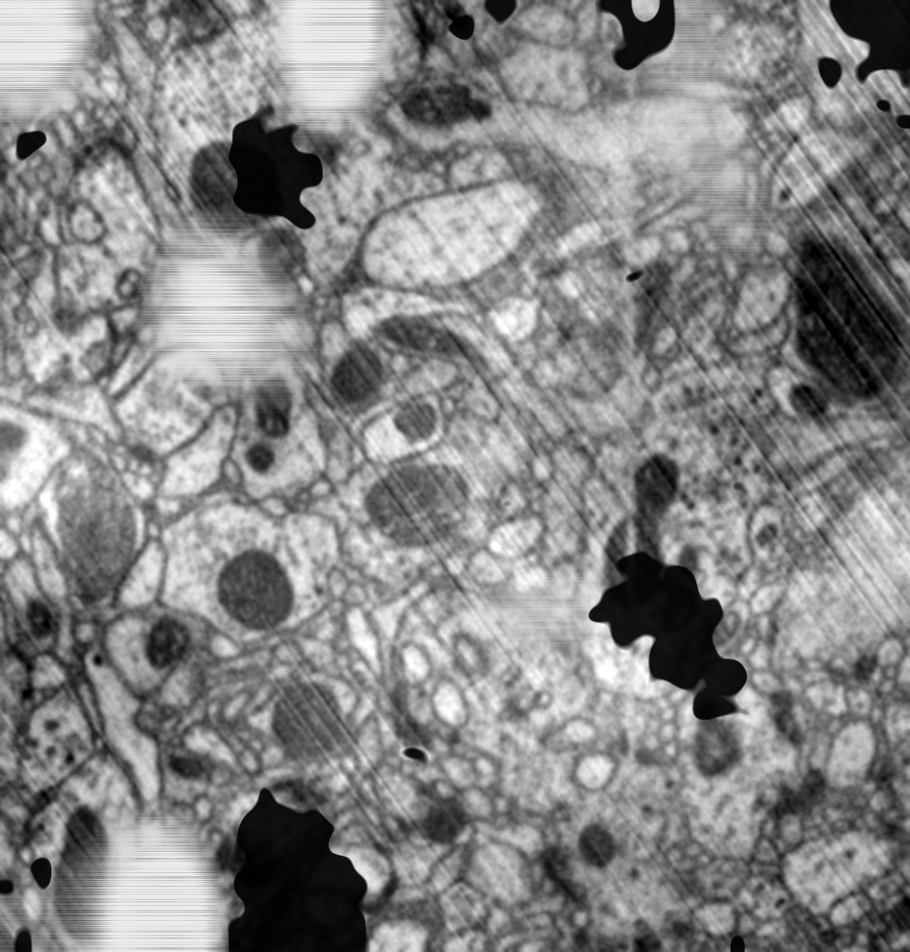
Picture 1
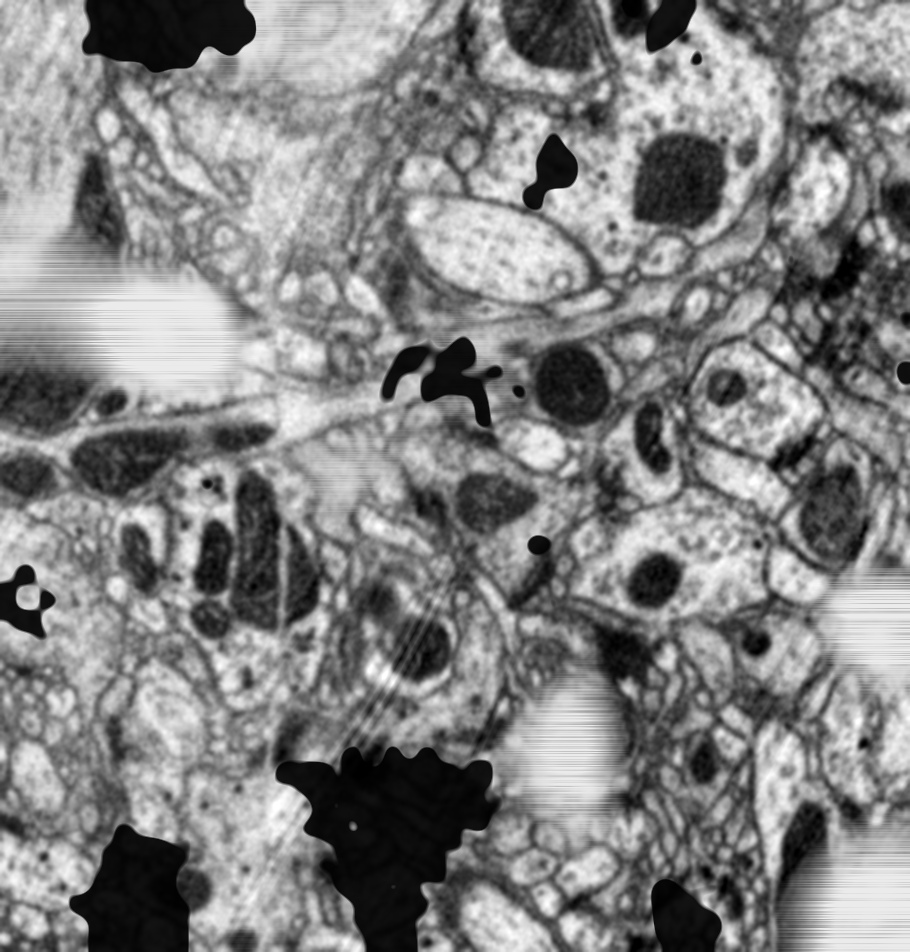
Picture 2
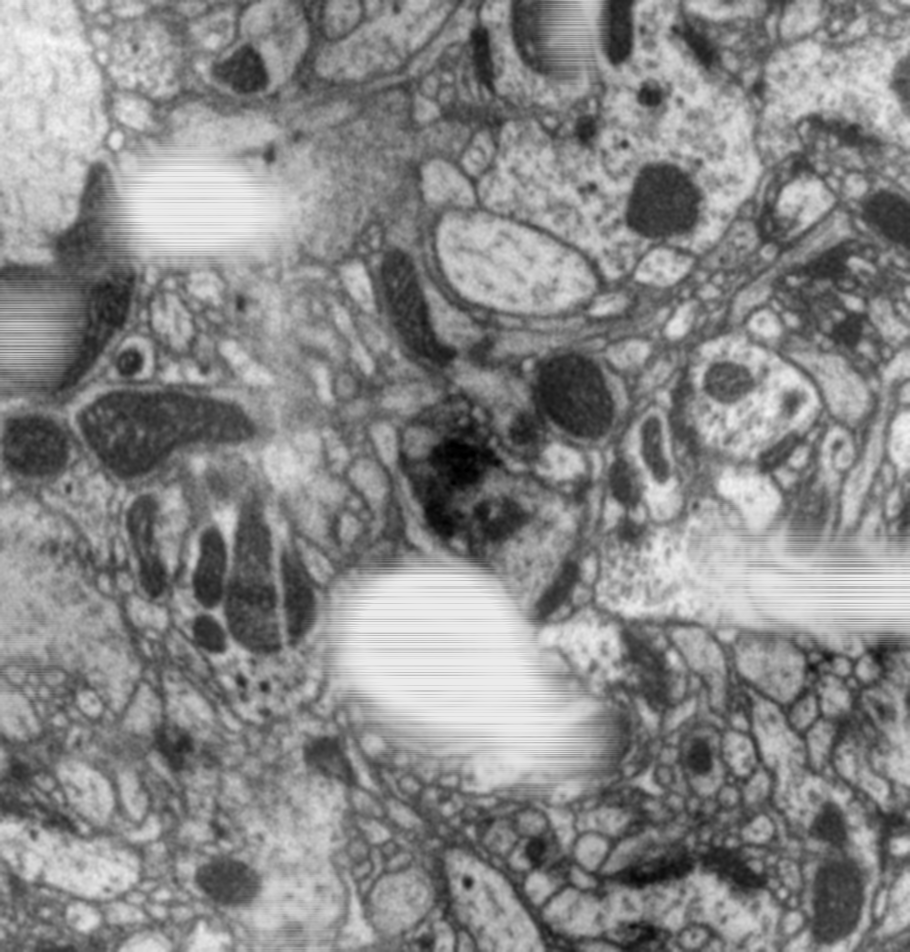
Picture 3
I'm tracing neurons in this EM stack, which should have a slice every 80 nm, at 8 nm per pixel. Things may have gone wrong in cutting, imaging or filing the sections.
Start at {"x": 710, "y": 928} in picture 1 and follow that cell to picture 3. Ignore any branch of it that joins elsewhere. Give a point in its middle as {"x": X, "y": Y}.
{"x": 209, "y": 941}

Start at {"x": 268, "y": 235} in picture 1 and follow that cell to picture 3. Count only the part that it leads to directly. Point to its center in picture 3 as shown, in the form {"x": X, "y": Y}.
{"x": 663, "y": 267}

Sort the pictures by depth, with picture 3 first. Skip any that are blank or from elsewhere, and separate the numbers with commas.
3, 2, 1

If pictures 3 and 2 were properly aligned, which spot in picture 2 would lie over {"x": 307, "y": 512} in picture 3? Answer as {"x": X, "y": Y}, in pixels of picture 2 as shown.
{"x": 315, "y": 502}

